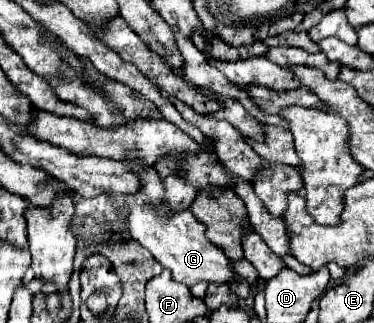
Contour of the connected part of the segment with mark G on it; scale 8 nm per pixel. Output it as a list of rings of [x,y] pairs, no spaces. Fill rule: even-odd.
[[[138,163],[132,165],[132,169],[136,171],[136,175],[140,175],[142,189],[136,195],[112,195],[114,205],[118,209],[122,207],[130,209],[130,215],[126,219],[130,237],[138,241],[142,247],[146,247],[154,255],[154,259],[162,263],[166,269],[170,269],[174,279],[178,283],[184,283],[186,287],[192,287],[200,281],[214,283],[214,285],[240,283],[238,273],[232,271],[232,261],[224,255],[222,247],[208,241],[208,237],[204,235],[206,225],[200,223],[192,215],[192,211],[182,211],[180,215],[170,215],[170,217],[162,217],[156,211],[156,207],[160,207],[160,199],[164,191],[162,179],[158,177],[158,173],[152,167],[138,167]],[[148,201],[152,201],[152,205],[148,205]]]

